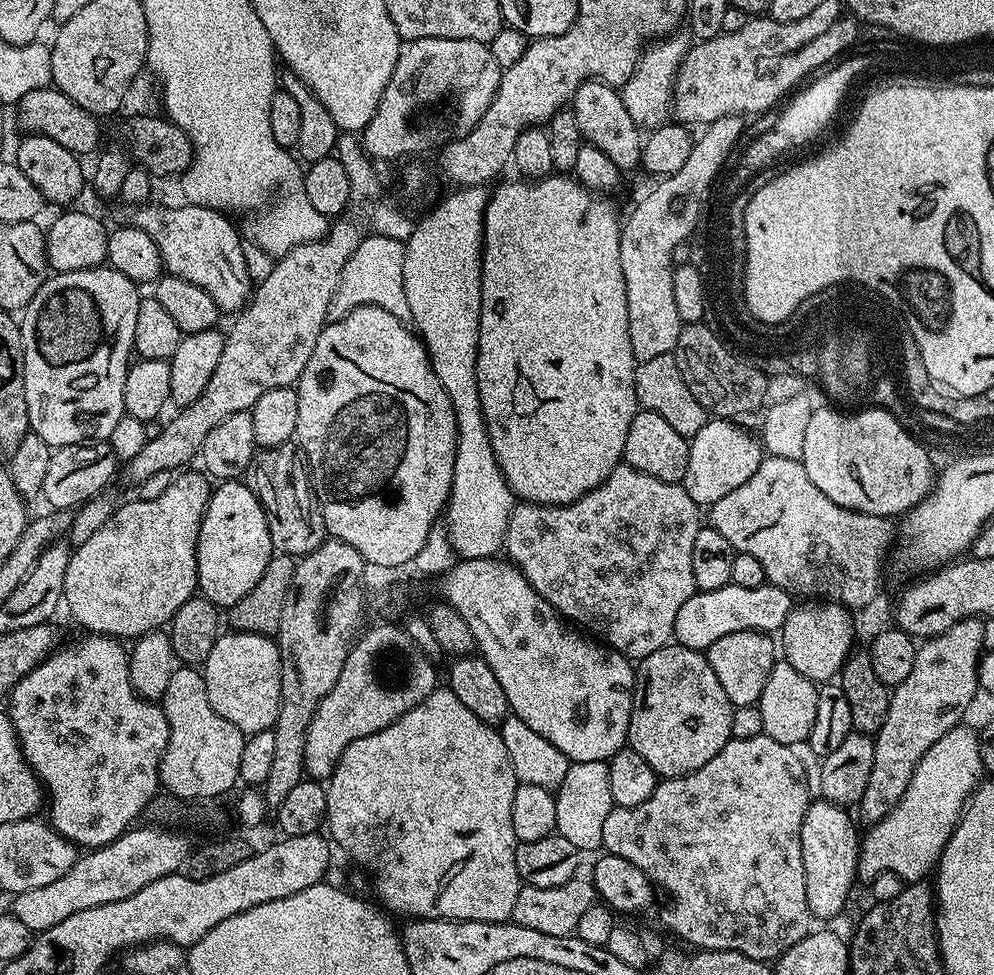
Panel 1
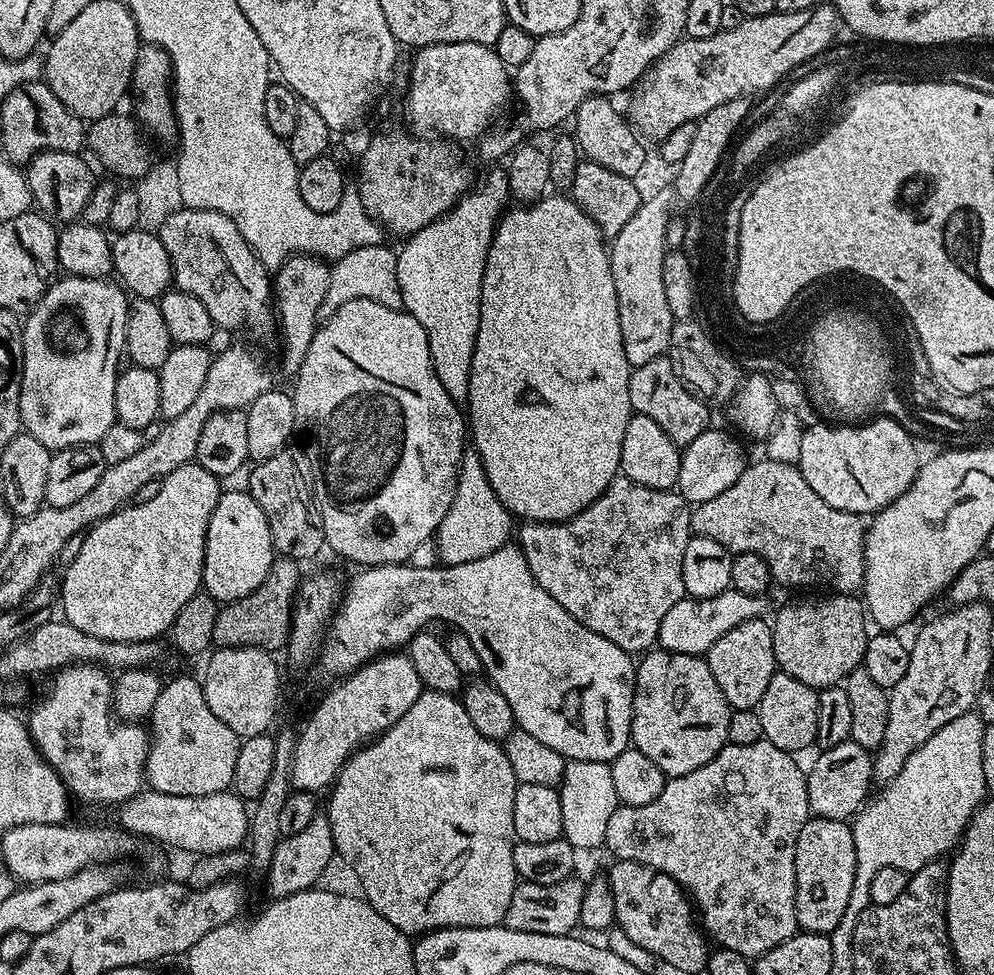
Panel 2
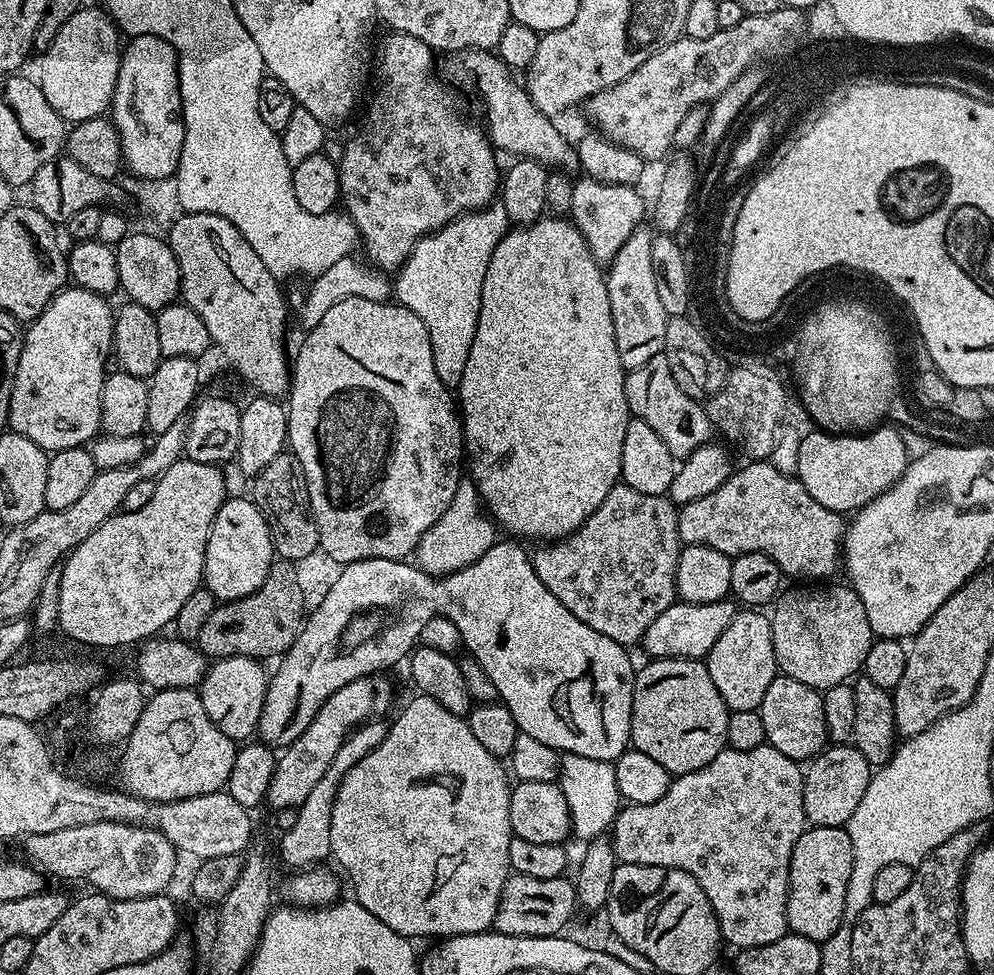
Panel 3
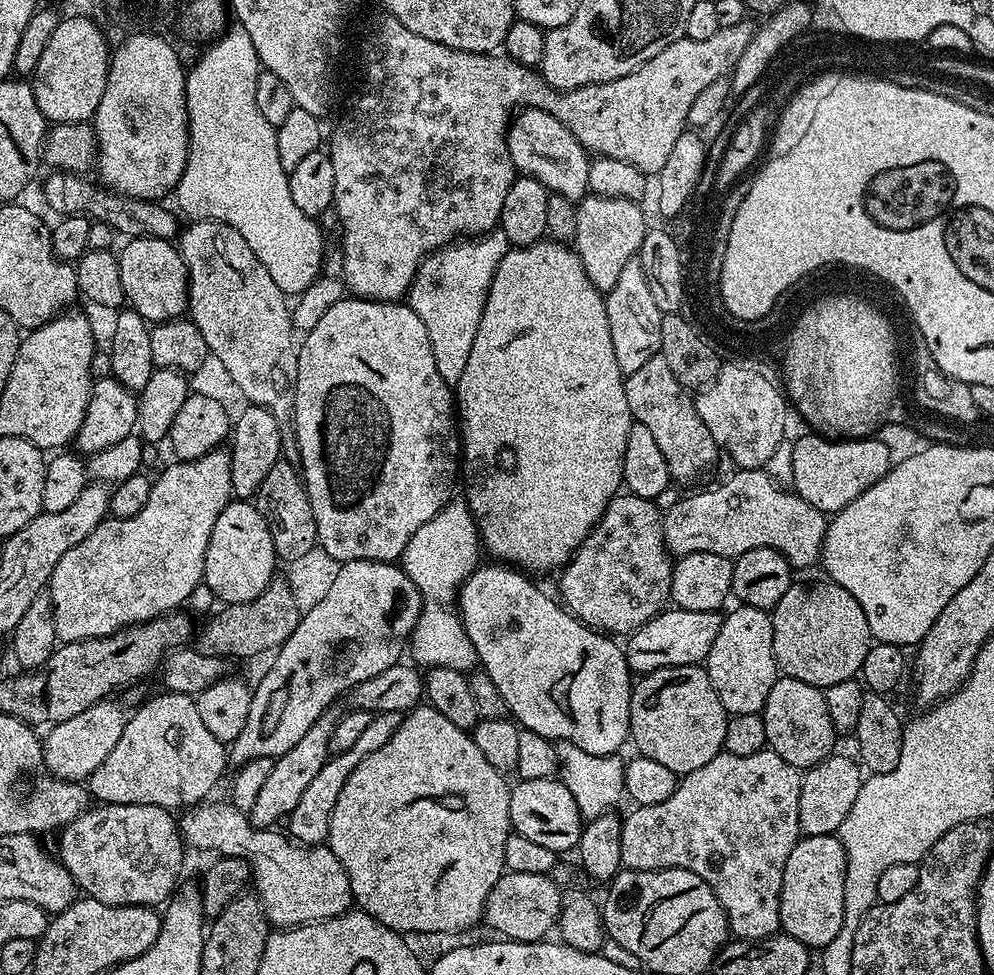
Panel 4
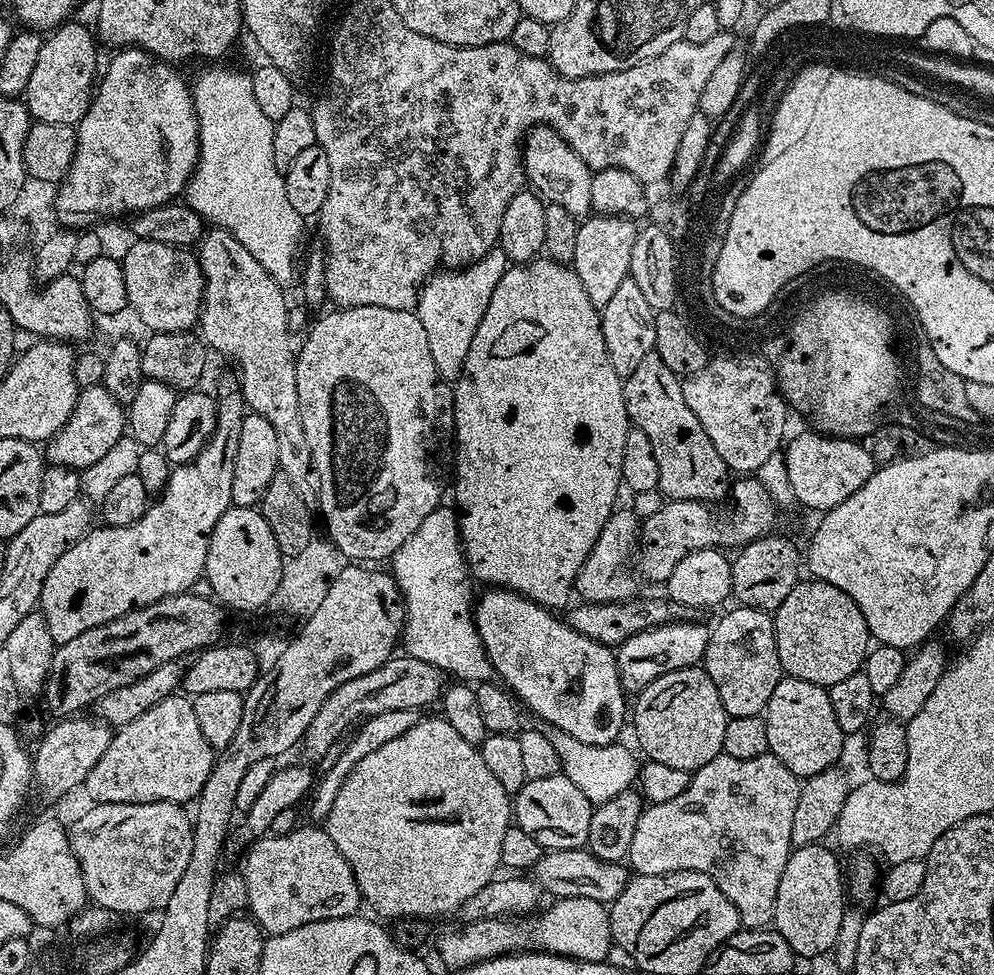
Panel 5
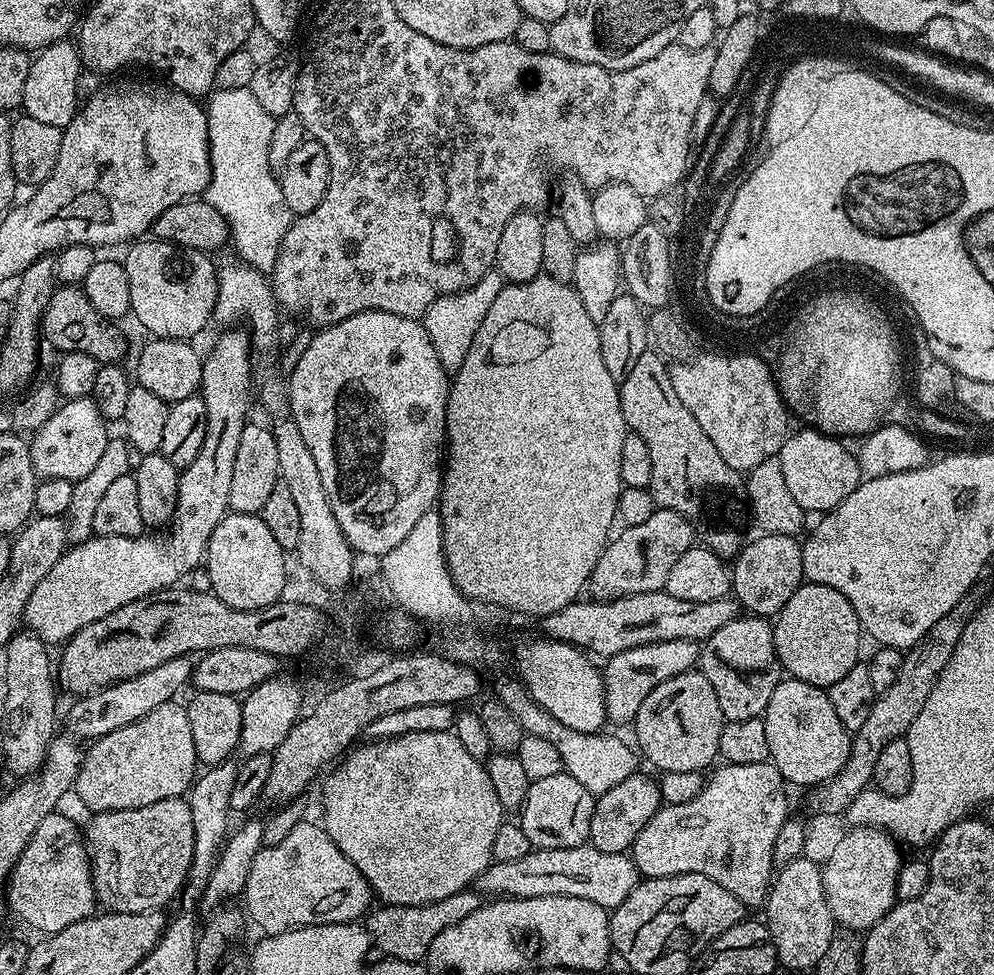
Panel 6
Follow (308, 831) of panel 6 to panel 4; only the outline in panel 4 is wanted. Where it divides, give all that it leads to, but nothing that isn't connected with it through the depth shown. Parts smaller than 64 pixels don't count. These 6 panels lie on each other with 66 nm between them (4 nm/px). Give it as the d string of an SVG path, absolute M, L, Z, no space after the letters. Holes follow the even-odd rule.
M216 799L193 804L187 809L183 813L184 817L181 815L178 820L180 834L189 849L201 848L204 852L216 852L212 854L220 856L240 856L248 861L251 875L254 877L254 892L260 897L260 905L264 908L269 925L283 930L301 924L315 924L318 920L329 920L340 916L353 907L350 878L331 848L324 844L297 844L280 830L257 830L253 828L245 813L240 812L230 802L224 801L223 804Z

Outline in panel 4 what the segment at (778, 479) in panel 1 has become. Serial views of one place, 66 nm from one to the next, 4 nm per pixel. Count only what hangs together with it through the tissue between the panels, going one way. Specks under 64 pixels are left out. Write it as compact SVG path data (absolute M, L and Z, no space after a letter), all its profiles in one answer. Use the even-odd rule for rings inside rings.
M742 468L733 471L733 476L729 480L721 482L717 488L708 488L705 492L696 492L693 496L681 495L676 504L670 506L663 513L662 523L664 526L664 546L668 549L673 557L679 558L686 554L694 554L701 552L702 554L722 554L729 558L735 558L746 554L746 550L754 550L755 548L773 548L778 550L787 558L788 563L792 565L793 569L800 570L800 568L808 568L812 563L817 563L820 560L820 552L824 549L824 535L828 529L828 520L825 513L819 512L814 506L810 506L810 502L806 502L802 497L797 496L795 491L789 490L787 487L775 484L774 481L768 477L767 471L758 468Z

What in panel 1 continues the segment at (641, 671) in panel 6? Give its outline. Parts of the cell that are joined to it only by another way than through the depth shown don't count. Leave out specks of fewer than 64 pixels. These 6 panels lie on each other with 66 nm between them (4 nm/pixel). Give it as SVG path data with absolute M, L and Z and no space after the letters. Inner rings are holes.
M767 582L753 588L731 583L718 590L705 592L698 590L690 598L686 598L686 602L682 602L682 610L678 610L678 618L674 618L672 634L677 644L706 650L714 646L718 638L726 638L726 634L775 633L782 628L793 607L793 597L789 596L786 590Z

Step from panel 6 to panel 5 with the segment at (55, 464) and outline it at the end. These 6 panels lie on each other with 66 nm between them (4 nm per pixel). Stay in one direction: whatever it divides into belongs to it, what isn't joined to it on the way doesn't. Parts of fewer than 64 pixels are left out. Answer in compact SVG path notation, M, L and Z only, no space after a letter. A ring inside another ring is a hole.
M103 383L86 385L81 387L74 410L62 430L58 430L58 434L47 441L46 456L51 463L83 470L94 466L94 462L101 460L114 447L114 442L118 442L118 438L124 435L126 412L122 405L104 389Z

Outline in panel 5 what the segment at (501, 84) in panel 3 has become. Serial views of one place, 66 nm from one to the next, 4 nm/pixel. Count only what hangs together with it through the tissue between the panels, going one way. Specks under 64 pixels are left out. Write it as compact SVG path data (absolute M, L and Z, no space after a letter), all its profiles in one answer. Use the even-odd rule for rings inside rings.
M543 126L533 128L524 138L522 159L527 183L547 203L562 206L562 210L577 218L587 217L593 211L590 196L593 169L578 158L574 149L555 130Z

